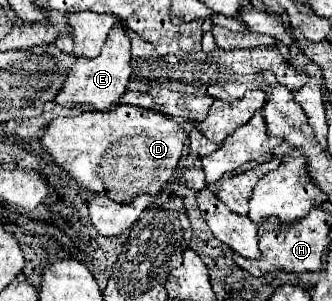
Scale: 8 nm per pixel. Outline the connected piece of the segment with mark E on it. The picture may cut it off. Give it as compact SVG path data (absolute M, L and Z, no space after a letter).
M119 23L119 27L113 27L109 31L109 37L97 59L77 59L75 67L71 67L71 75L67 75L67 83L61 87L55 101L65 107L93 105L89 109L95 109L95 111L113 109L111 105L117 103L123 91L127 89L129 77L131 77L129 61L131 61L131 39L127 35L125 23Z

